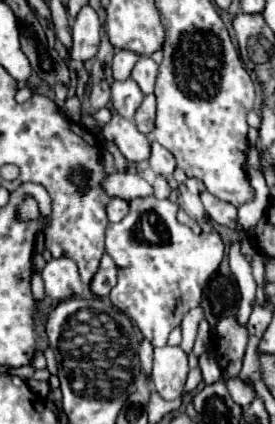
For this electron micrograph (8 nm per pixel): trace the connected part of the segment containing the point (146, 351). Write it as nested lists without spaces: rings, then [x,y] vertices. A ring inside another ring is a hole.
[[[144,340],[140,344],[140,352],[138,354],[140,354],[140,362],[142,362],[142,372],[150,380],[150,372],[152,372],[152,344],[148,340]]]

